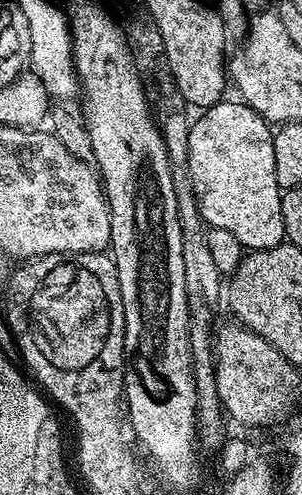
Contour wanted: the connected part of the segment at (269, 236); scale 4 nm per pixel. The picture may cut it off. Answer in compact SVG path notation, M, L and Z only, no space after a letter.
M223 99L217 101L215 105L211 105L209 109L201 114L202 118L200 118L199 121L195 120L193 124L191 124L190 134L188 135L188 171L192 179L192 191L196 195L196 203L198 204L198 210L202 216L202 220L209 228L232 231L232 235L236 235L236 239L240 239L240 243L247 250L271 249L286 241L284 215L282 214L283 190L279 189L276 183L276 155L272 155L272 143L274 142L272 125L271 122L265 121L256 111L252 111L242 100L233 100L234 101Z

